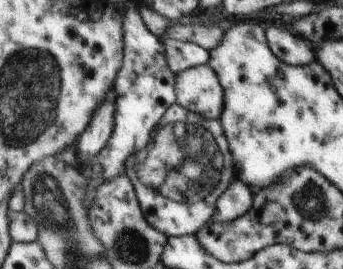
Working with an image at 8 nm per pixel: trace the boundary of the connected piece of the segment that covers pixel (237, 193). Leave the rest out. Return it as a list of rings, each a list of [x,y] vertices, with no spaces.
[[[234,179],[219,197],[215,216],[211,217],[210,222],[232,221],[246,213],[251,206],[251,194],[252,191],[247,185]]]

